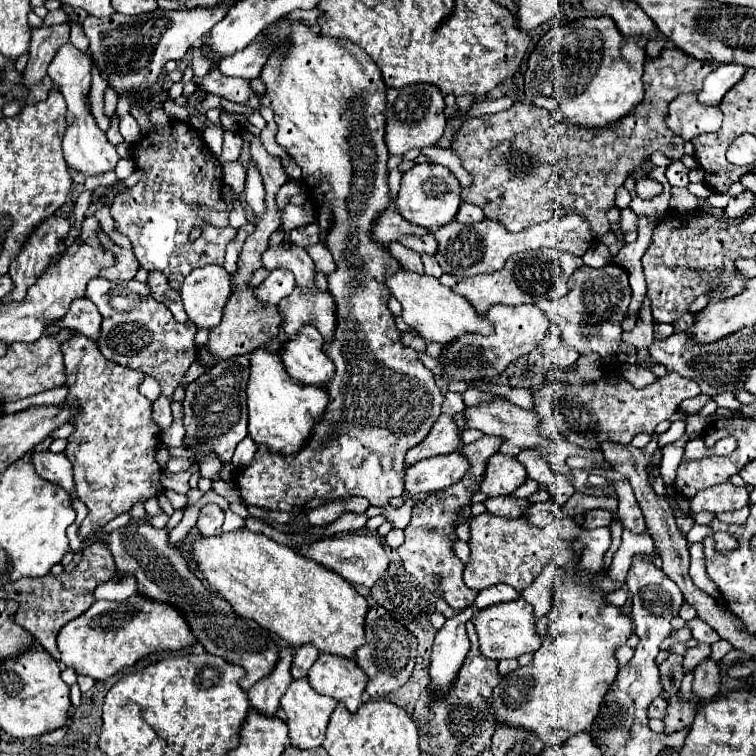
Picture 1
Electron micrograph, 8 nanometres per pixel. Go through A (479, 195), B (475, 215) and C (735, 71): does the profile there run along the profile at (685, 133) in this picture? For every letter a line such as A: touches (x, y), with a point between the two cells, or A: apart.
A: touches (667, 114)
B: apart
C: touches (703, 104)

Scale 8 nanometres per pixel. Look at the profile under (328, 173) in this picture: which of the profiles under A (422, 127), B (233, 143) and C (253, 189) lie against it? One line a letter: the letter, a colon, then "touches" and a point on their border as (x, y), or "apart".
A: touches (385, 123)
B: apart
C: apart

